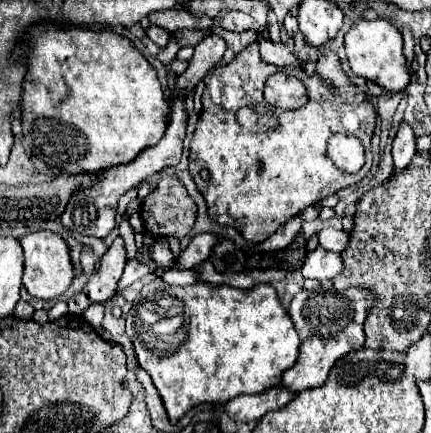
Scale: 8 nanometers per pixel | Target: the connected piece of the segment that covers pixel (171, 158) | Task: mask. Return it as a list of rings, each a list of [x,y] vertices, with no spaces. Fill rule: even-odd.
[[[169,99],[169,101],[171,101],[171,115],[169,115],[171,121],[167,125],[163,139],[157,145],[149,147],[147,151],[141,151],[141,155],[137,155],[137,159],[133,163],[127,163],[127,165],[121,165],[121,167],[109,167],[109,169],[101,169],[101,171],[93,173],[97,177],[97,181],[91,183],[89,187],[79,187],[71,195],[67,207],[61,215],[61,221],[67,229],[81,233],[81,235],[93,235],[93,237],[103,239],[115,227],[115,213],[117,213],[119,197],[123,193],[127,193],[129,189],[137,187],[147,177],[155,175],[157,171],[179,163],[181,147],[183,147],[183,139],[185,139],[185,129],[187,129],[187,111],[185,111],[183,99]]]

